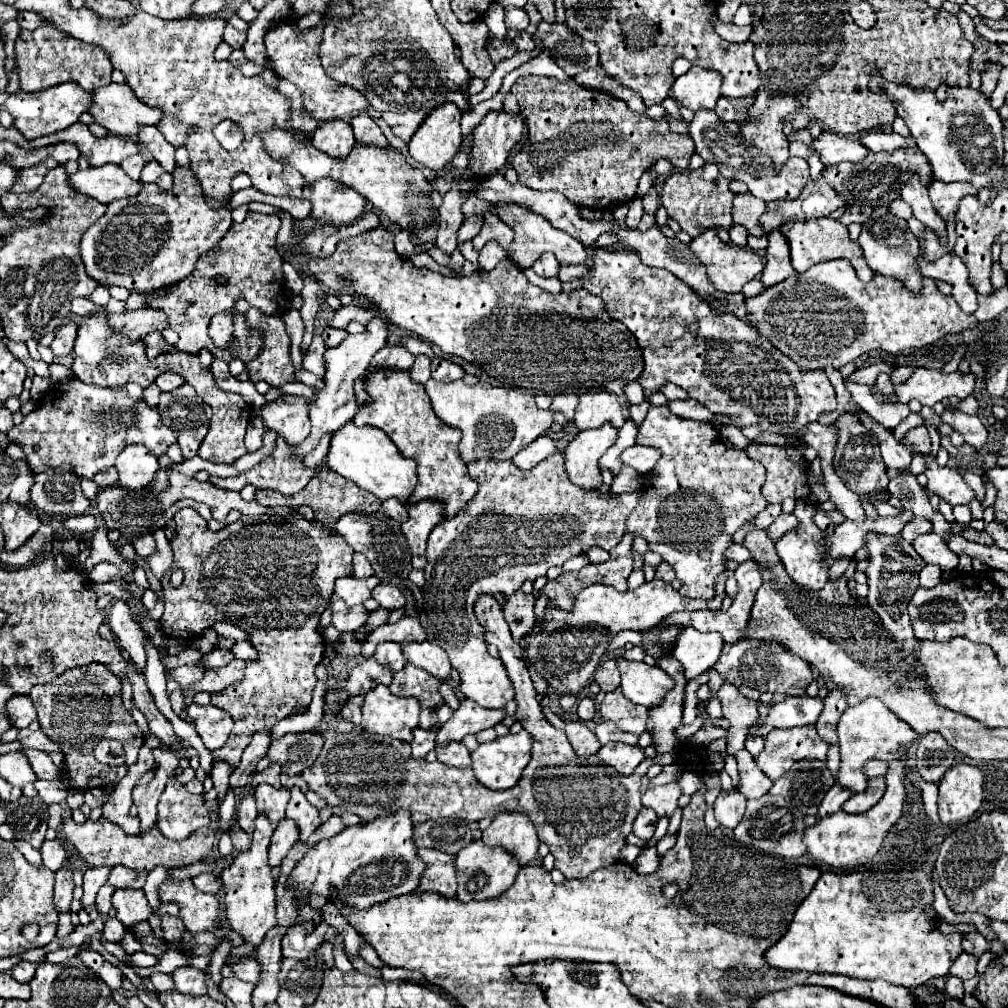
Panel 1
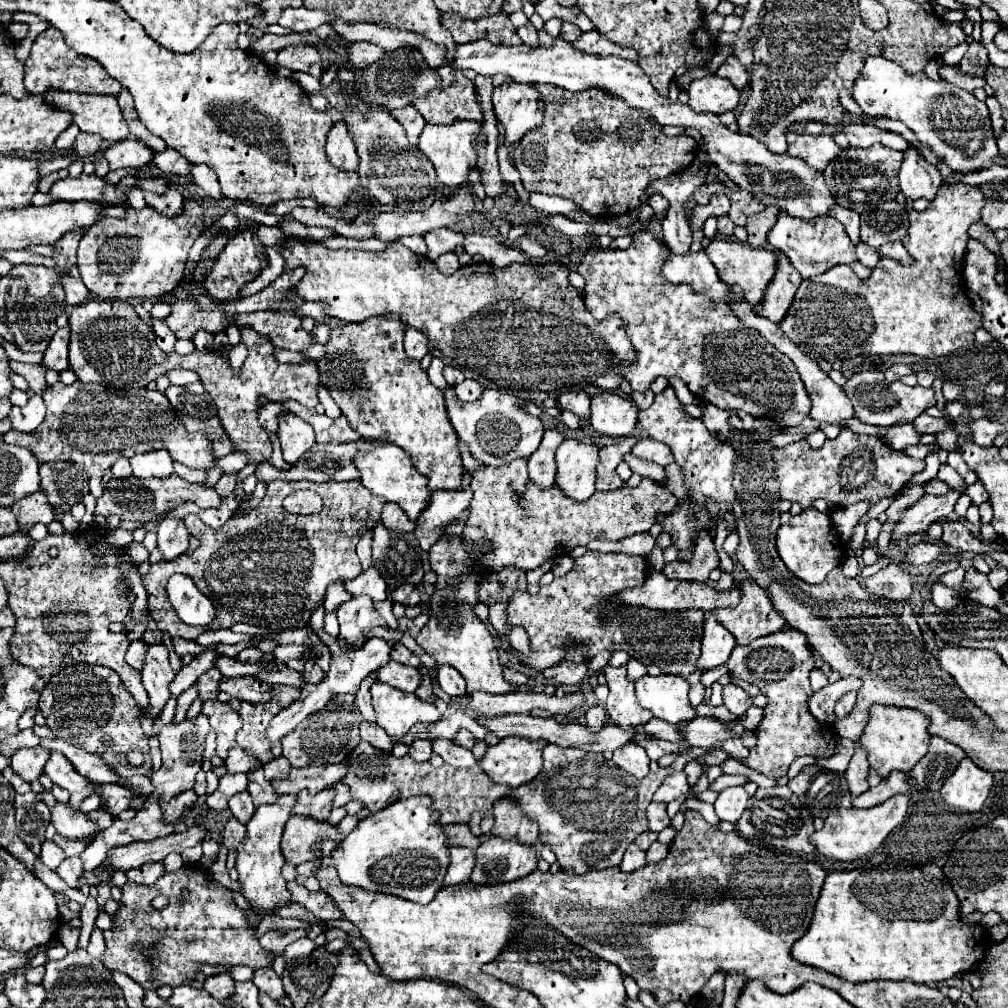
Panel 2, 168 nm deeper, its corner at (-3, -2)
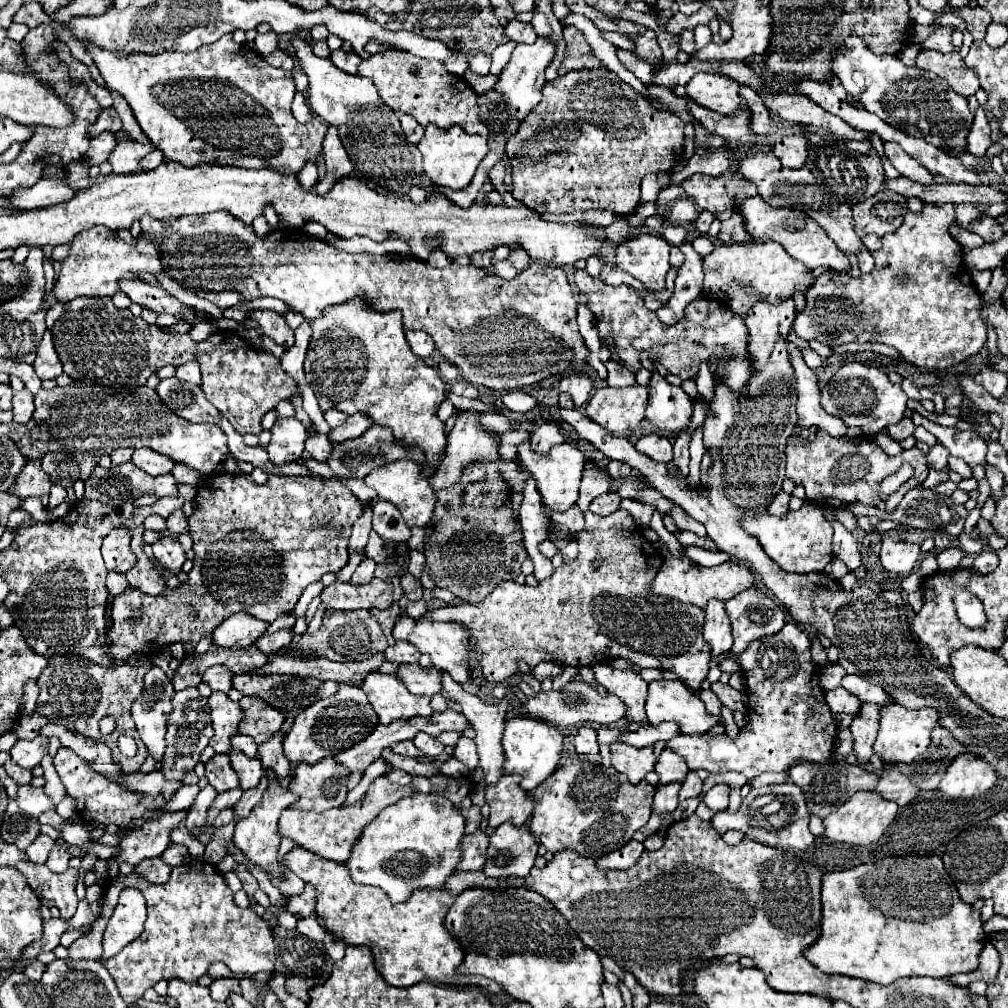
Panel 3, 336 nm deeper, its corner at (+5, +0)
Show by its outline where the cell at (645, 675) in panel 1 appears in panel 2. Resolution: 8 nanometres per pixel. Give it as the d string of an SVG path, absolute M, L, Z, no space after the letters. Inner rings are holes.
M675 674L641 676L635 680L635 694L643 708L651 710L655 718L661 718L673 726L695 718L695 708L687 700L689 684Z

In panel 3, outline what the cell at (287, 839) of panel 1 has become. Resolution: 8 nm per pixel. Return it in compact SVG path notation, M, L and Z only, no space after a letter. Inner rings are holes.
M381 776L381 778L371 782L371 786L365 792L365 796L359 802L355 802L353 806L333 808L333 810L321 812L321 814L301 812L301 810L295 810L295 808L283 810L281 818L279 818L279 832L281 832L281 836L293 838L299 846L303 846L305 850L309 850L309 852L313 852L317 856L323 856L323 858L335 860L335 862L347 862L349 854L351 854L351 848L355 846L355 842L363 834L363 828L369 824L369 820L375 820L377 814L385 806L395 804L401 798L411 796L415 792L417 790L413 786L399 786L399 784L393 784L393 782L389 782L387 778Z

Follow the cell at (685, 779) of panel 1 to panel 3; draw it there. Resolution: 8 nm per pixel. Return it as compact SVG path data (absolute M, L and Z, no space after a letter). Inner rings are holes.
M765 772L758 776L757 778L748 781L748 783L752 788L760 788L772 784L785 783L788 781L788 778L789 774L785 772L781 773Z

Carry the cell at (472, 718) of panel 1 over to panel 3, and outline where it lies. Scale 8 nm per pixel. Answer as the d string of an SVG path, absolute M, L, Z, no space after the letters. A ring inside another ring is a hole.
M571 680L567 686L563 686L561 690L549 690L549 692L539 692L535 698L529 698L525 702L527 714L531 718L541 718L549 724L555 726L581 726L581 724L615 724L619 720L625 718L627 714L627 706L611 692L605 690L605 694L601 696L599 688L581 680Z

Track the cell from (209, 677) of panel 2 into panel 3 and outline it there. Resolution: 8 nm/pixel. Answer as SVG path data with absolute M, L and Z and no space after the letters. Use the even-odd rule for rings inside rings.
M211 666L203 674L203 680L219 692L229 692L233 688L233 672L227 666Z

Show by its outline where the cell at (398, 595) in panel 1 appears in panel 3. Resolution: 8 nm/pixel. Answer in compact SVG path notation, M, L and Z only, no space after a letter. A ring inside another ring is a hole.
M409 572L401 578L401 584L403 584L403 590L405 594L409 596L409 600L421 600L423 598L423 586L419 582L419 578L411 576Z

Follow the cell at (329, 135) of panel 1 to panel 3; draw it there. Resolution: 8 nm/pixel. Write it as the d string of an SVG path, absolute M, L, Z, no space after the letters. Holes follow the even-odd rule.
M329 126L327 136L323 140L323 160L327 166L327 176L333 176L335 180L347 176L353 170L353 164L337 136L337 128Z

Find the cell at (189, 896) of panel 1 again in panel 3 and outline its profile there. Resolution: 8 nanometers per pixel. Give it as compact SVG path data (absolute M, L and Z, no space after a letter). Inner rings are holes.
M191 860L187 864L175 866L173 868L173 876L169 878L169 882L165 884L145 884L145 882L135 882L131 886L137 886L141 890L141 894L147 900L147 908L149 908L149 918L145 924L143 934L133 940L131 944L127 944L119 954L115 954L113 958L103 960L103 932L107 926L109 916L113 914L115 906L117 906L117 896L119 892L125 888L125 878L117 878L115 882L111 882L103 894L105 898L101 900L101 916L91 924L91 932L79 936L71 946L69 946L69 956L73 960L101 960L103 966L109 970L111 978L117 984L119 996L125 1000L127 1006L137 1004L137 1000L141 1000L143 992L147 988L153 988L159 980L173 980L173 978L181 978L185 982L197 982L213 962L223 962L225 966L229 966L231 972L235 974L257 974L257 972L271 972L273 964L275 964L275 944L273 944L273 932L271 926L257 916L253 910L243 910L237 908L233 902L233 892L229 890L225 878L221 876L221 872L213 866L207 864L205 860Z

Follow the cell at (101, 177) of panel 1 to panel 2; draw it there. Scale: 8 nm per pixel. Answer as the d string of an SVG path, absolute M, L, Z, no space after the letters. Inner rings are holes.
M81 174L77 178L63 178L57 180L51 186L49 192L55 200L87 200L95 204L105 204L105 206L123 206L127 202L127 196L115 188L115 184L109 184L105 178L97 174Z

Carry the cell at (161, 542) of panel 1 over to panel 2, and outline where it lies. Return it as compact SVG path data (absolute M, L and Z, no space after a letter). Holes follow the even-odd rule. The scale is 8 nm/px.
M163 518L157 530L157 548L163 554L163 560L169 562L177 558L177 554L183 554L185 548L189 548L189 532L183 524L183 520L173 520L173 518Z

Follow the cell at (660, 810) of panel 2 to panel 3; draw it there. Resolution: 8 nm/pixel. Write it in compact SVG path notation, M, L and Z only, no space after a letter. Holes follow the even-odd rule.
M679 780L679 782L669 782L669 784L665 784L663 788L657 788L655 798L653 798L653 802L655 802L655 804L653 804L653 812L655 812L655 814L673 812L673 810L677 808L677 804L679 804L677 794L679 794L681 786L683 786L683 780Z

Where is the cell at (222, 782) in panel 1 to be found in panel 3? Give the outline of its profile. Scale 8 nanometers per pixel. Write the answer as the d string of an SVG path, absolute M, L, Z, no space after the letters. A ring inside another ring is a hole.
M237 732L237 734L233 736L233 740L231 740L231 746L237 748L237 750L241 750L241 752L245 752L245 754L251 756L251 758L257 756L257 744L255 744L255 740L249 738L249 736L245 736L245 734L239 734L239 732Z

